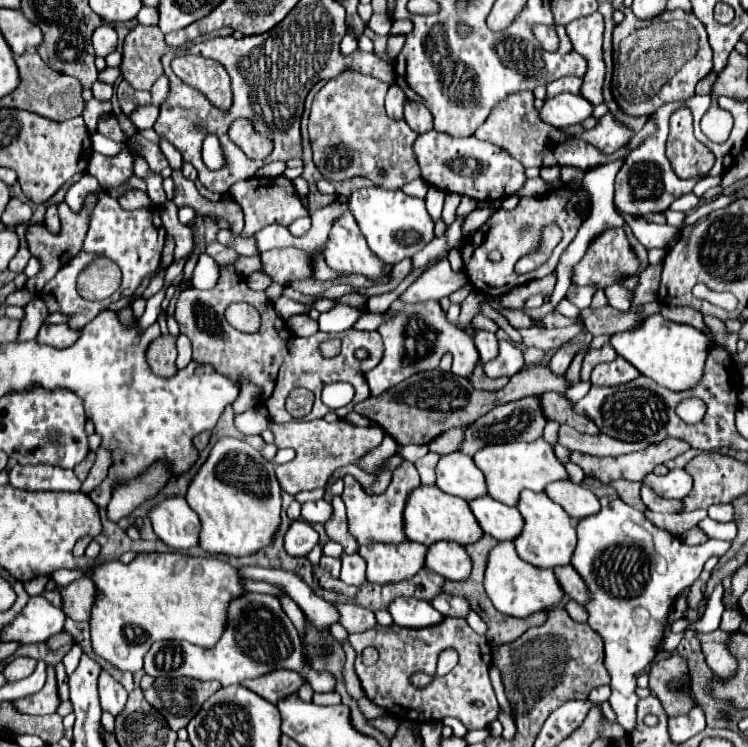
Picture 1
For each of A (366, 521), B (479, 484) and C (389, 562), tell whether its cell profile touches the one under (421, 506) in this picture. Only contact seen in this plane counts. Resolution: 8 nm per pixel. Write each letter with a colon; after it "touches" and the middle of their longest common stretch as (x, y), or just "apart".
A: touches (403, 511)
B: touches (451, 494)
C: touches (418, 542)

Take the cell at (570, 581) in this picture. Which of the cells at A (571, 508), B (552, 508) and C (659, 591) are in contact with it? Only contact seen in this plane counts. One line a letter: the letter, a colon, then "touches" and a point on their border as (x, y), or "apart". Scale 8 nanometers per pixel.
A: apart
B: touches (561, 566)
C: touches (584, 581)

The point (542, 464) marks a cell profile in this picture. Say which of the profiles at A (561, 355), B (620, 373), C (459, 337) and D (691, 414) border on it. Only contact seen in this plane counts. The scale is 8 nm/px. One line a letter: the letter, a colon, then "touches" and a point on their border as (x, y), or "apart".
A: apart
B: apart
C: apart
D: apart

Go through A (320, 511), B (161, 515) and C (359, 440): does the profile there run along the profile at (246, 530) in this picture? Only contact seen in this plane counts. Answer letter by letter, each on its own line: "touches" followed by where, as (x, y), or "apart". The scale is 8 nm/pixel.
A: apart
B: touches (197, 516)
C: touches (277, 477)

